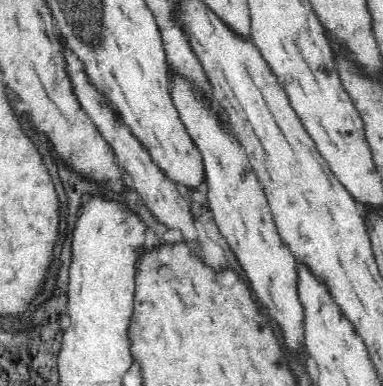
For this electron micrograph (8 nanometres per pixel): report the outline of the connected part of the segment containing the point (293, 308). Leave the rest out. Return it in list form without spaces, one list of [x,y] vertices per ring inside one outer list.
[[[170,72],[170,87],[173,103],[188,134],[202,155],[207,186],[207,203],[215,223],[236,260],[242,266],[254,298],[276,320],[284,332],[286,346],[300,356],[298,362],[306,362],[304,356],[305,334],[302,334],[302,318],[305,318],[301,294],[298,293],[298,261],[283,243],[275,226],[270,205],[262,185],[258,182],[250,159],[242,143],[219,122],[215,112],[199,100],[197,94],[179,76]]]

